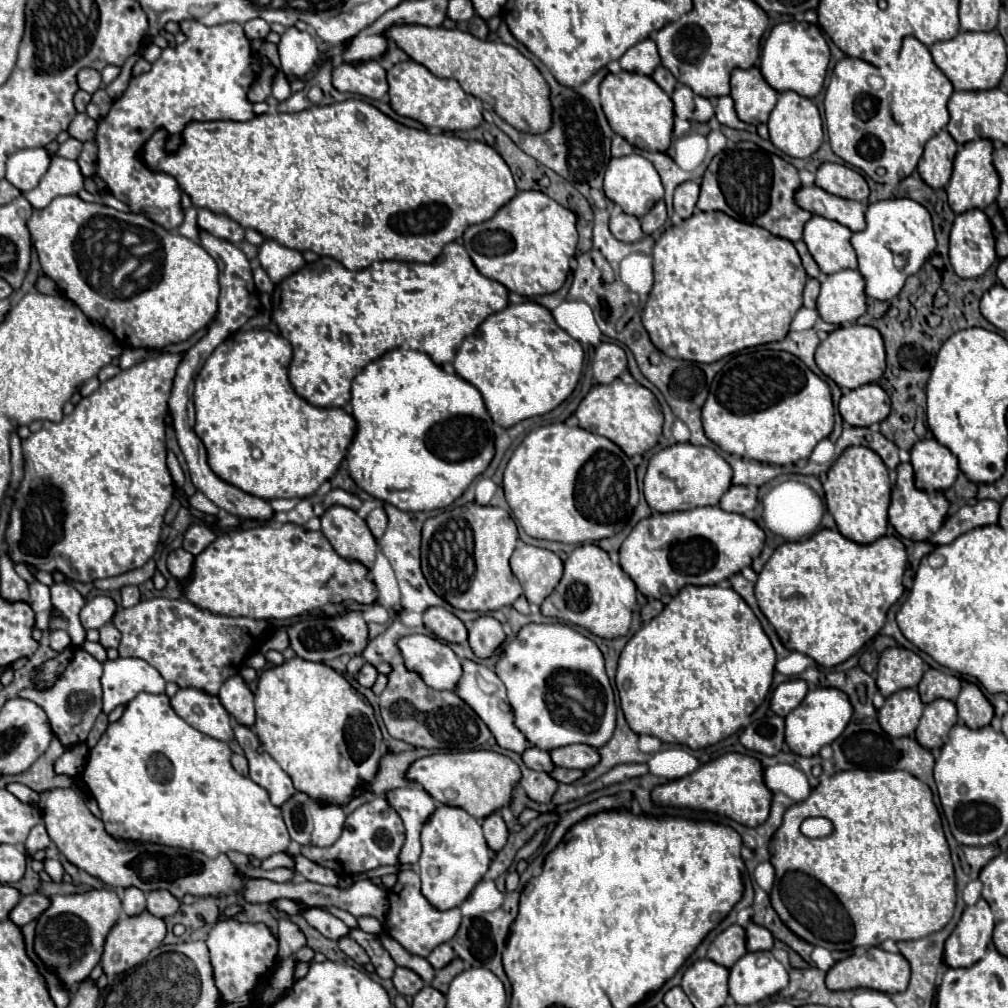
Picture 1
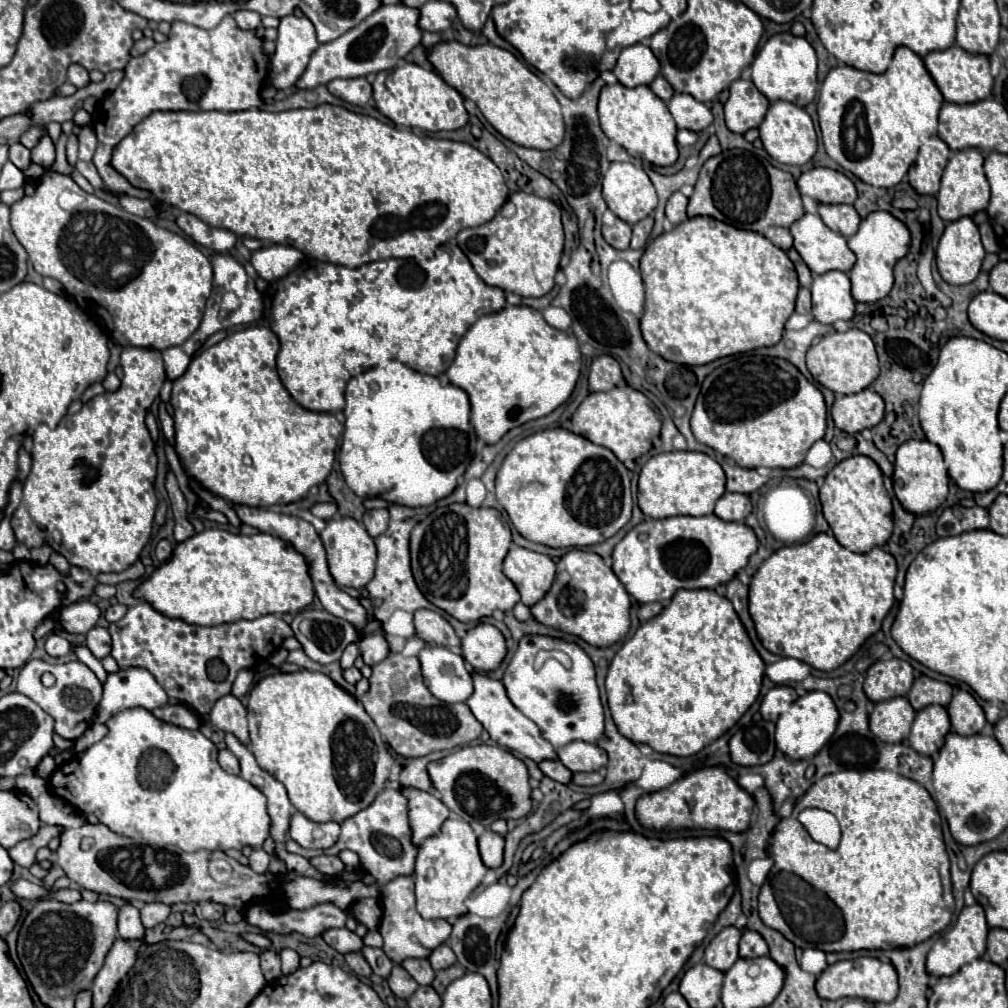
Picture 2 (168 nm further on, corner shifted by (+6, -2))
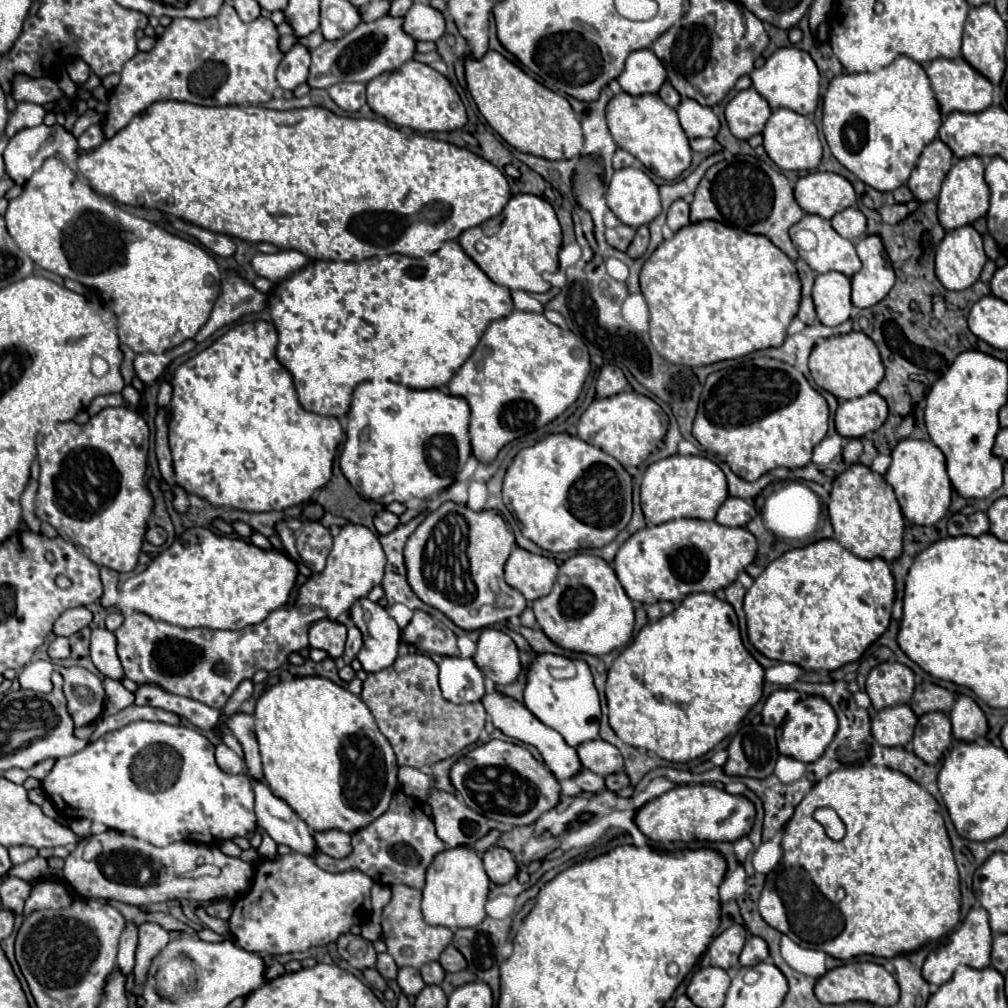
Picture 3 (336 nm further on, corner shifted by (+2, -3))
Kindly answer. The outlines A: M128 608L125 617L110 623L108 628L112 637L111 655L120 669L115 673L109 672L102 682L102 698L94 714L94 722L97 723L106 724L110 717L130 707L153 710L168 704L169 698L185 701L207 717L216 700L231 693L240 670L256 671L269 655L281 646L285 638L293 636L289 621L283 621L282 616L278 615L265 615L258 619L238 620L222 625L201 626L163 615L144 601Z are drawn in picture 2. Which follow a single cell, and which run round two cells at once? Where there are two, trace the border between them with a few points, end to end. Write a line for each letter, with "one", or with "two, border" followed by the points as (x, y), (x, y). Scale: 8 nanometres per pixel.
A: two, border (120, 668), (128, 666), (142, 666), (146, 668), (170, 697)

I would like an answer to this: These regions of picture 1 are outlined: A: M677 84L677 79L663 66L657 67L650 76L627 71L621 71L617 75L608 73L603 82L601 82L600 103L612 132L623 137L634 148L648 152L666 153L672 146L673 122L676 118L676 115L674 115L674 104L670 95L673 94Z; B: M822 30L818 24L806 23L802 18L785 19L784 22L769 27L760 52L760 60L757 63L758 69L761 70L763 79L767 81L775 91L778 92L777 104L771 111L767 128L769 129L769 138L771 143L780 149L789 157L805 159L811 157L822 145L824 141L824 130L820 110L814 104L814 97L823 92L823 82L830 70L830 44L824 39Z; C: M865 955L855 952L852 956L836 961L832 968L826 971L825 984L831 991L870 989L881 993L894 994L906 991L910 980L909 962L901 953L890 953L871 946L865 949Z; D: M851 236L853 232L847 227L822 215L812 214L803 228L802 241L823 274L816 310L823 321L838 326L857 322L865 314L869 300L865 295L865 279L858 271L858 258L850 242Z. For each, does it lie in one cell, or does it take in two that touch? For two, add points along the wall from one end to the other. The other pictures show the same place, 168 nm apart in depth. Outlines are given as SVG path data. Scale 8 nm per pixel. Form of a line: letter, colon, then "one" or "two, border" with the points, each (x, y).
A: two, border (650, 75), (659, 86), (669, 96)
B: two, border (778, 94), (785, 90), (794, 90), (812, 100)
C: one
D: two, border (857, 270), (843, 268), (823, 275)

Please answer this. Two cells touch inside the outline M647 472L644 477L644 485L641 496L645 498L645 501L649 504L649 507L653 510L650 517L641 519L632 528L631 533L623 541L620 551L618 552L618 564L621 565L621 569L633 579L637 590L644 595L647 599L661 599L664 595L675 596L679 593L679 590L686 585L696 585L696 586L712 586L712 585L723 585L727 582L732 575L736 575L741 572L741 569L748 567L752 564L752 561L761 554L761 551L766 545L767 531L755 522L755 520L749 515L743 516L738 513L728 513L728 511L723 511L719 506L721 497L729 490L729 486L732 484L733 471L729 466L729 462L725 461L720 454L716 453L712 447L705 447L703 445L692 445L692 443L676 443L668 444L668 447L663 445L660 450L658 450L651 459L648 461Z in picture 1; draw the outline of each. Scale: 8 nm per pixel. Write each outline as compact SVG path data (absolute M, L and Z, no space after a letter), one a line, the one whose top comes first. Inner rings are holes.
M676 443L663 445L648 461L641 496L654 512L671 513L697 507L719 506L721 497L732 484L733 471L712 447Z
M705 506L671 513L652 512L632 528L618 552L618 564L647 599L675 596L686 585L723 585L761 554L767 531L749 515Z

